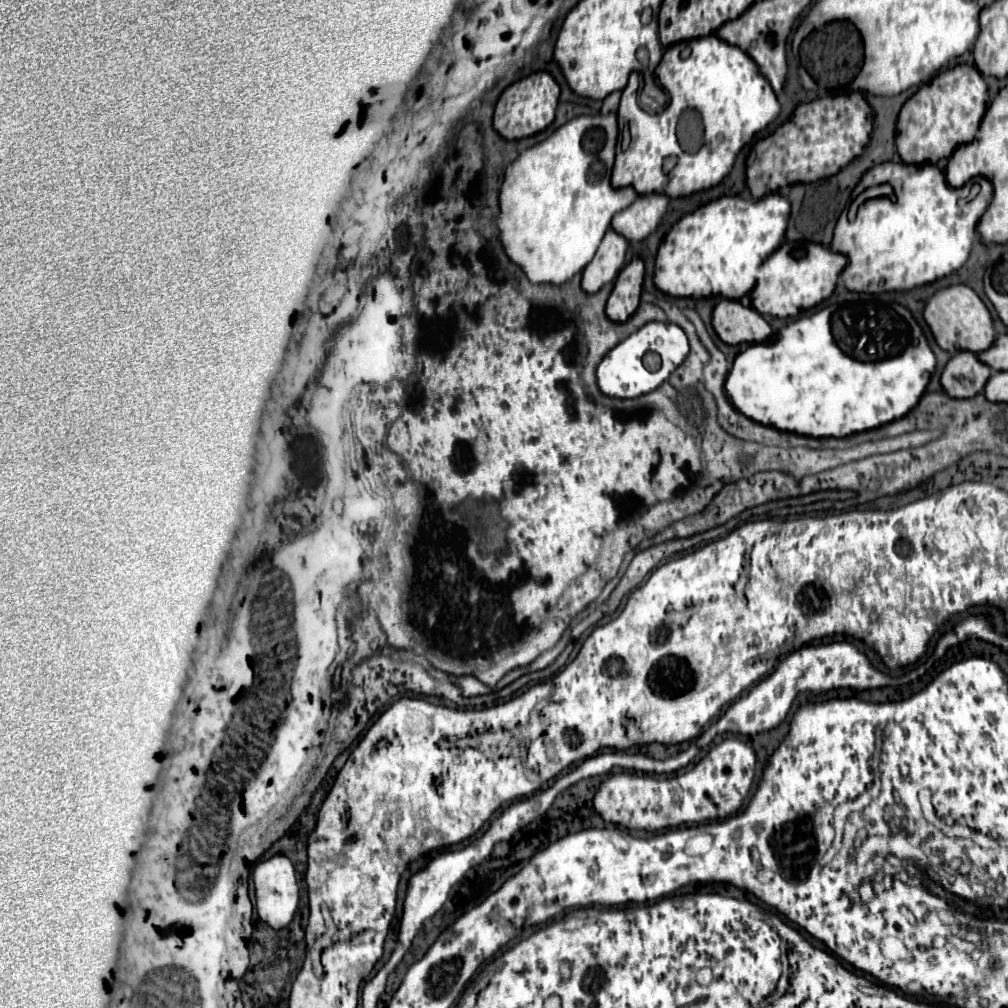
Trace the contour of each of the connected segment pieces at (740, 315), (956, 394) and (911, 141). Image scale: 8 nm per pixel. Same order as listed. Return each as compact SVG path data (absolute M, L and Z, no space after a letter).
M738 300L718 302L712 314L712 326L726 344L762 342L772 332L770 324L754 308L742 306Z
M962 350L950 358L942 372L942 386L952 398L972 398L982 392L992 370L976 354Z
M968 64L940 72L924 84L900 110L896 124L896 148L906 164L936 164L948 158L960 144L974 140L988 104L988 86L982 74Z

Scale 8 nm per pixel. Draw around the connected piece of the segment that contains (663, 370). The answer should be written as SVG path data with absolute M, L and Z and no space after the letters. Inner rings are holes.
M648 322L604 356L598 366L598 386L610 398L638 398L656 390L684 362L688 352L688 338L680 326Z

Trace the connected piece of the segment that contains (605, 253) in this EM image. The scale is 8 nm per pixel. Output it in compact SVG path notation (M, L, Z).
M612 228L606 232L604 240L600 242L594 260L584 268L582 272L582 288L588 294L594 294L600 290L604 284L612 282L618 274L618 270L624 264L624 254L626 254L628 242L624 236L616 234Z

